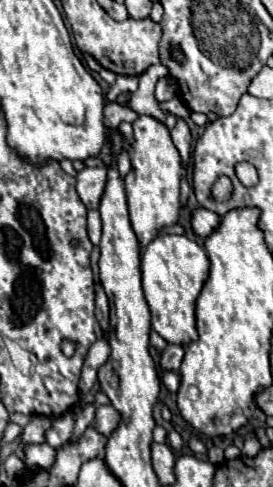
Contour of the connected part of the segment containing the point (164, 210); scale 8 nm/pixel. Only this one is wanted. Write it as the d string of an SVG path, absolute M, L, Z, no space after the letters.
M139 115L133 121L133 145L127 147L131 157L131 173L125 177L125 193L133 231L141 247L159 235L161 227L175 225L179 219L179 183L181 183L181 157L173 145L167 125L151 115Z

